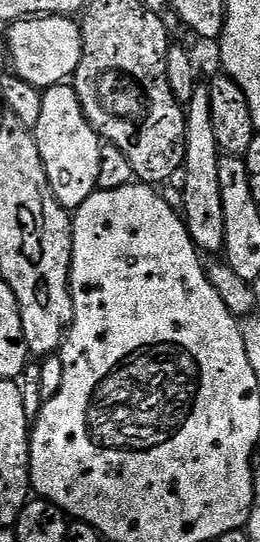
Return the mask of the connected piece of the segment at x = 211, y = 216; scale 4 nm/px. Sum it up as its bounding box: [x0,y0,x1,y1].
[181,84,225,254]

